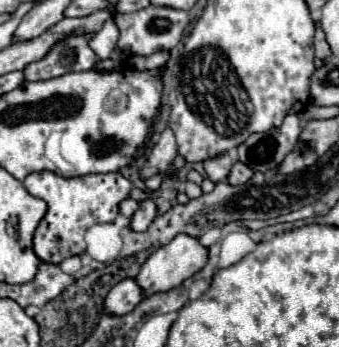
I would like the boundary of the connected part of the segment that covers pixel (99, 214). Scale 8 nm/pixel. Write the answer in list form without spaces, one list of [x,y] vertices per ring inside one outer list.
[[[35,172],[23,180],[23,186],[31,196],[47,202],[47,214],[33,236],[35,256],[45,264],[61,264],[65,258],[81,256],[85,252],[85,232],[95,224],[113,222],[119,214],[119,202],[129,198],[133,188],[119,172],[85,174],[77,178],[63,178],[55,172]]]

